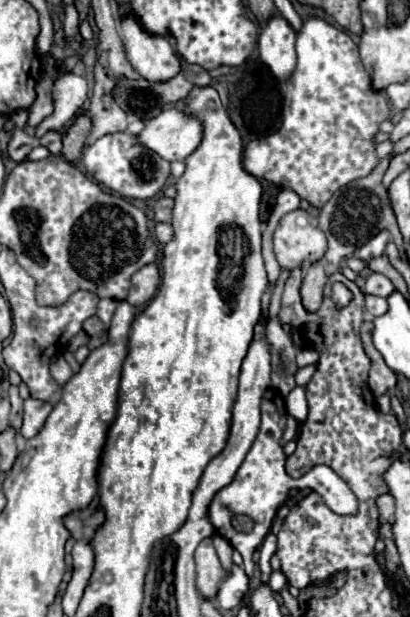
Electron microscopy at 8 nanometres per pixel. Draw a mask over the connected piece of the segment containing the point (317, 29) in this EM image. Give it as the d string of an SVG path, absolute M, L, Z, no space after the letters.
M310 17L302 23L296 39L296 69L294 75L285 82L282 89L282 127L266 139L254 139L244 149L244 169L280 187L294 189L302 199L310 201L312 207L320 209L340 187L354 179L366 177L376 165L378 157L374 153L372 137L378 133L378 125L390 117L390 105L384 91L374 91L370 85L370 75L364 71L358 45L348 33L332 27L324 19Z

